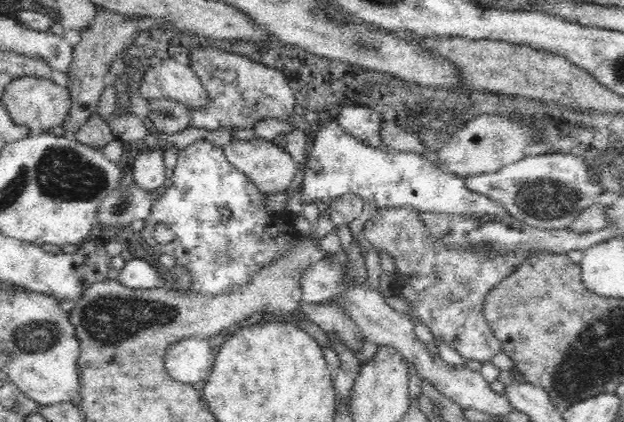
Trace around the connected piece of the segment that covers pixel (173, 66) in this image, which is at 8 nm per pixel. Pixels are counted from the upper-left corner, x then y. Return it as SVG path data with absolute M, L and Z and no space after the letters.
M170 57L160 59L158 65L150 65L140 83L144 98L165 97L176 99L184 105L202 107L208 100L205 89L194 71Z

